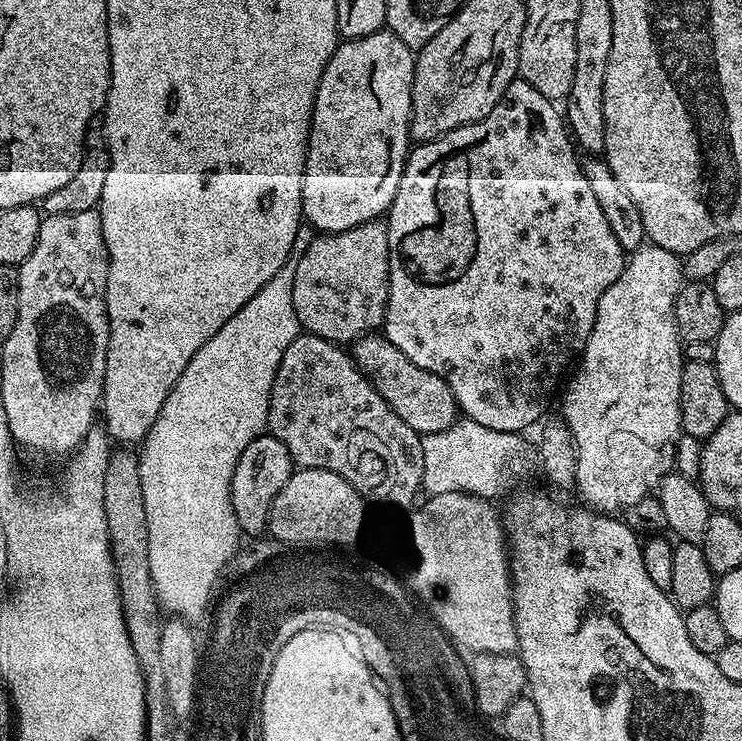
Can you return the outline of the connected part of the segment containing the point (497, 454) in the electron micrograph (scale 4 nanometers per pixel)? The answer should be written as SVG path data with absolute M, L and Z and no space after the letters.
M467 418L457 419L446 430L421 437L423 482L427 495L468 492L487 500L510 491L528 462L519 433L487 429Z

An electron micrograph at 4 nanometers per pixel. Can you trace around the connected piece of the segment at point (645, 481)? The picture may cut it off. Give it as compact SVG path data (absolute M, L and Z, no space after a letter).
M645 242L625 259L622 274L598 298L598 314L594 314L594 326L590 330L590 338L586 342L584 351L578 357L580 369L576 373L571 373L572 381L564 388L564 413L562 419L567 424L570 434L573 435L574 446L577 447L577 476L575 491L580 492L580 496L585 505L593 512L605 514L616 514L625 508L634 506L634 502L642 502L653 491L654 486L659 485L660 479L673 471L676 460L676 443L682 440L682 429L680 426L680 387L682 386L682 374L686 363L685 353L682 351L682 337L676 328L676 295L680 293L682 285L685 283L684 269L681 257L670 250L662 250L662 246L651 242Z

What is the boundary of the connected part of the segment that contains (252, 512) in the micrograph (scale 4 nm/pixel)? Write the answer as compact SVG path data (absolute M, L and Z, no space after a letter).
M265 434L254 438L254 442L250 442L246 450L242 450L242 458L238 458L238 466L234 470L232 479L232 505L236 515L236 525L240 527L245 537L259 537L267 529L268 515L274 498L278 498L278 490L286 486L293 471L292 455L274 435Z

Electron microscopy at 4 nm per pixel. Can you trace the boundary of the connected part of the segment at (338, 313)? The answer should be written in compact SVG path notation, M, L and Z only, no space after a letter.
M383 219L371 220L362 226L354 226L350 230L342 230L341 232L329 232L327 234L317 235L310 242L310 246L306 246L306 250L302 254L302 258L298 262L298 270L294 270L294 314L298 314L298 322L301 329L309 336L317 336L318 338L326 338L333 342L355 342L362 336L375 333L377 330L383 329L384 319L386 318L386 310L388 309L388 271L390 270L390 258L388 257L388 225Z

